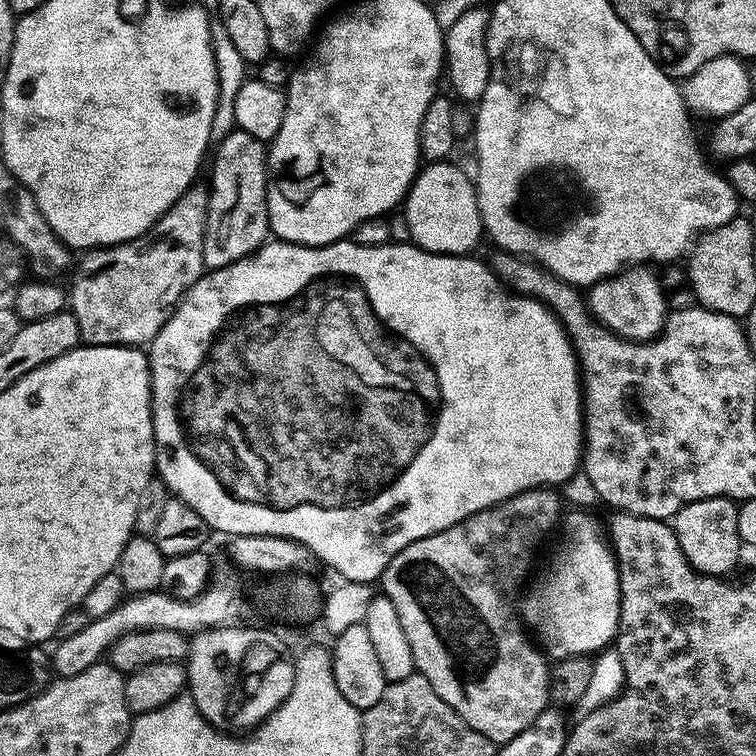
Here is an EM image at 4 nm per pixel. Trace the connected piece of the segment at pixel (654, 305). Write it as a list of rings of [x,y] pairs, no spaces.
[[[628,266],[587,289],[586,299],[592,315],[611,332],[627,340],[652,340],[660,335],[670,311],[660,280],[648,266]]]

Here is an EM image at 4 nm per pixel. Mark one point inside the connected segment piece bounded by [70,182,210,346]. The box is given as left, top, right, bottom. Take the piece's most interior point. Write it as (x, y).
(123, 294)

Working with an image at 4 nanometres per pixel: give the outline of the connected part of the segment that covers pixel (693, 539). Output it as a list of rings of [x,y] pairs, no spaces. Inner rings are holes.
[[[715,496],[698,502],[684,504],[671,517],[671,526],[676,532],[684,556],[697,572],[717,578],[727,577],[728,571],[740,560],[742,545],[738,534],[738,504],[726,496]]]

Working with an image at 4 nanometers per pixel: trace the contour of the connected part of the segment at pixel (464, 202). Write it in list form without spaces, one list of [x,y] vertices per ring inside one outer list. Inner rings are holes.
[[[428,162],[417,171],[416,179],[412,181],[412,187],[408,190],[408,195],[402,204],[402,215],[408,219],[410,226],[410,234],[417,248],[424,248],[427,252],[440,252],[443,256],[462,256],[473,251],[472,247],[479,242],[480,236],[482,240],[482,233],[484,232],[484,223],[480,217],[480,206],[478,198],[476,197],[476,186],[471,175],[468,176],[459,168],[458,165],[452,164],[453,162]]]

